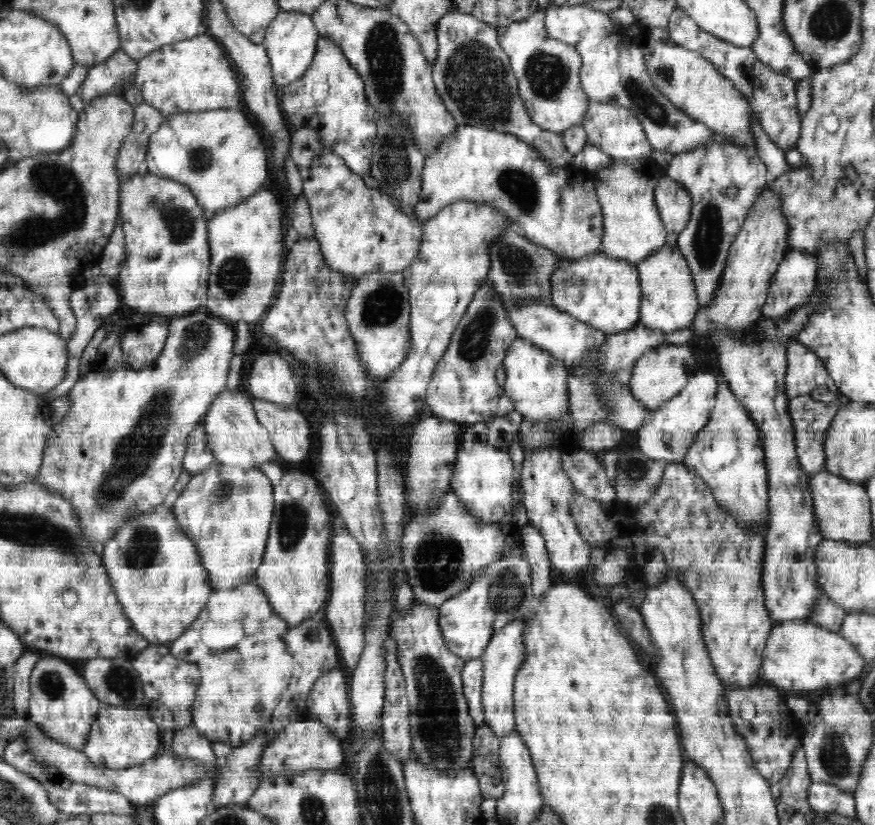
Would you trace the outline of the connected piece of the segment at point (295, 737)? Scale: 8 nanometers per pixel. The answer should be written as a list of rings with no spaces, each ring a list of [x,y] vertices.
[[[304,716],[298,720],[292,721],[286,725],[264,750],[260,766],[258,766],[258,775],[260,782],[264,775],[273,775],[274,773],[299,773],[307,770],[336,770],[344,760],[344,748],[342,740],[338,739],[328,725],[318,721],[315,718]]]

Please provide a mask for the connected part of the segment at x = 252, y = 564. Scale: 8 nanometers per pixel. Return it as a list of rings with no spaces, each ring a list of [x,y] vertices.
[[[218,462],[210,468],[191,475],[190,482],[175,500],[171,501],[180,531],[186,533],[198,546],[202,565],[208,571],[208,582],[213,590],[233,589],[254,576],[262,564],[269,530],[275,510],[273,486],[270,479],[258,467],[242,468],[222,465]]]

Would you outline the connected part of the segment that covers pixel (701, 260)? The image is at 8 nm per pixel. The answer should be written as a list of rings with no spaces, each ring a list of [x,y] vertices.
[[[716,132],[711,136],[709,143],[688,152],[675,154],[666,169],[668,177],[678,181],[692,195],[690,220],[679,234],[677,245],[690,267],[701,308],[706,308],[714,300],[716,290],[720,286],[731,244],[735,241],[749,208],[754,204],[759,192],[762,192],[768,184],[768,170],[762,159],[758,158],[755,147],[734,145],[724,135]]]

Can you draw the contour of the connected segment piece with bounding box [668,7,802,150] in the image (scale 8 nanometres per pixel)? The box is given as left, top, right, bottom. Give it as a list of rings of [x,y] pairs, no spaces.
[[[680,7],[669,16],[668,34],[676,44],[706,57],[722,73],[722,76],[734,83],[734,87],[749,102],[752,116],[758,119],[762,130],[766,131],[776,145],[784,150],[796,146],[800,138],[800,122],[802,122],[802,114],[797,107],[797,79],[772,70],[755,55],[751,47],[739,47],[699,28],[691,16]]]

